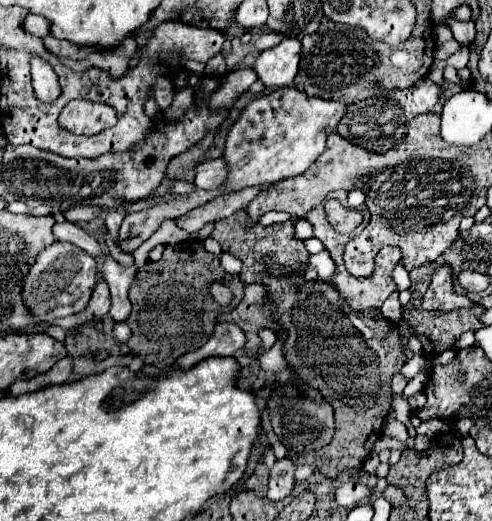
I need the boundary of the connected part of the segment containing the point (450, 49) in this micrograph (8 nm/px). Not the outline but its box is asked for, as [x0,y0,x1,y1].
[433,39,461,60]

